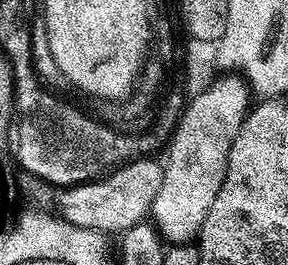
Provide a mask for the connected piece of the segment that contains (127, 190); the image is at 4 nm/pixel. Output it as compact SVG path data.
M148 156L135 158L96 182L62 189L57 198L61 205L60 217L79 228L95 229L106 236L120 235L150 217L155 196L159 196L159 188L163 188L164 175L165 167L160 161Z

